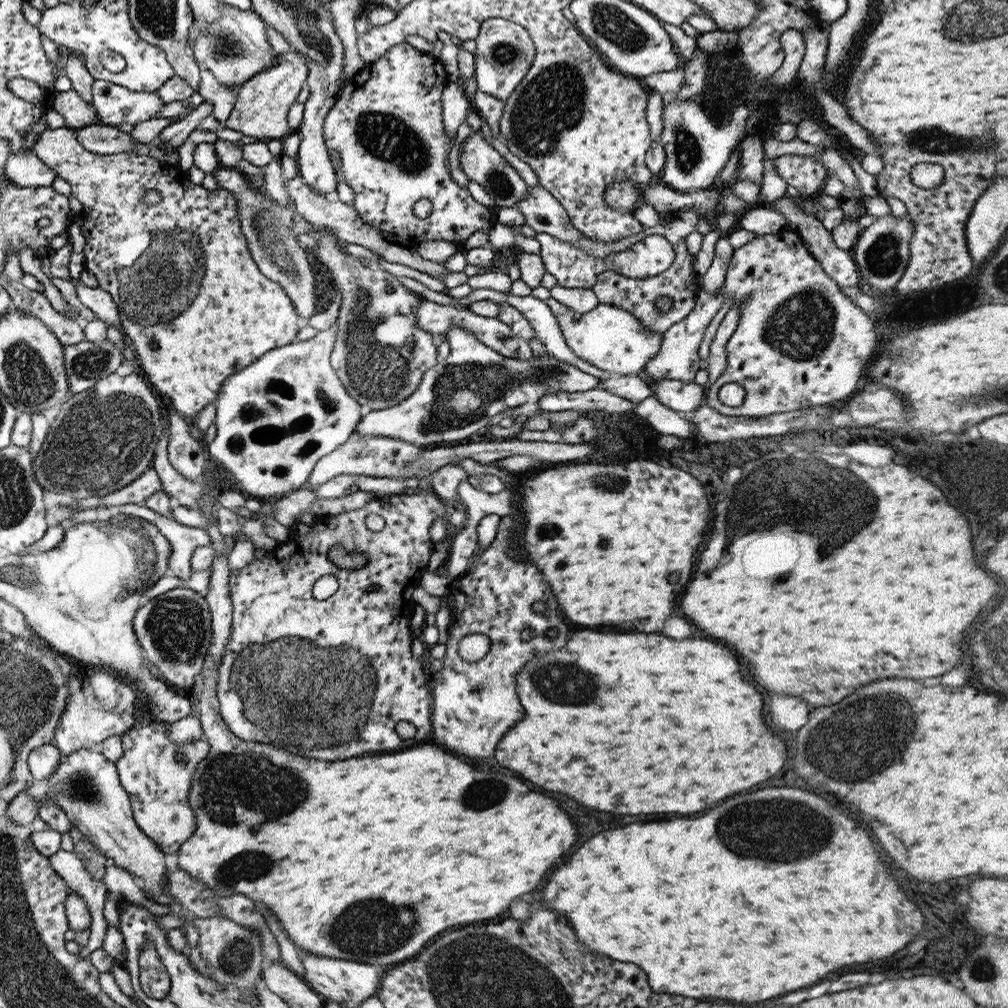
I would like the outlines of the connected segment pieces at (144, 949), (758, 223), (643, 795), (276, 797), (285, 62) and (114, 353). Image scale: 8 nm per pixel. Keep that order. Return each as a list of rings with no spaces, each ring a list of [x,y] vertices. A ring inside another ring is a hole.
[[[151,938],[145,940],[145,944],[139,950],[137,956],[138,980],[139,986],[143,993],[150,998],[161,999],[169,991],[169,978],[161,964],[161,960],[157,958],[153,944],[149,944]]]
[[[762,205],[749,206],[741,213],[740,228],[753,234],[775,234],[787,228],[786,221]]]
[[[579,630],[571,634],[559,650],[551,650],[545,654],[537,655],[525,662],[521,670],[515,673],[513,679],[515,694],[519,698],[519,704],[523,706],[525,716],[515,722],[497,742],[493,760],[515,772],[517,778],[523,778],[525,782],[537,786],[543,792],[553,792],[571,798],[573,802],[579,802],[589,808],[597,808],[601,812],[613,812],[613,814],[657,814],[657,812],[675,812],[675,814],[693,814],[703,810],[705,806],[711,808],[715,802],[737,794],[739,790],[751,788],[769,776],[773,776],[785,762],[785,744],[771,736],[767,724],[761,716],[761,696],[759,692],[753,692],[753,684],[739,680],[739,664],[735,660],[735,654],[731,654],[721,644],[715,644],[711,640],[669,640],[659,634],[601,634],[601,632],[589,632]]]
[[[208,470],[206,474],[206,480],[203,479],[203,485],[205,485],[205,489],[207,492],[203,494],[203,496],[199,496],[199,508],[197,510],[201,511],[203,515],[207,515],[209,517],[209,524],[205,530],[207,531],[207,535],[211,537],[211,542],[209,542],[209,546],[214,548],[218,554],[214,557],[212,565],[209,567],[211,572],[209,587],[205,596],[203,596],[206,604],[208,606],[208,612],[210,613],[210,628],[212,629],[211,641],[207,648],[207,654],[205,654],[205,658],[203,658],[203,668],[201,668],[200,674],[198,675],[198,680],[196,681],[196,687],[193,689],[191,694],[193,697],[197,698],[196,706],[194,707],[193,714],[197,717],[199,721],[202,733],[203,740],[208,744],[209,750],[207,751],[207,755],[197,763],[195,766],[195,771],[191,773],[191,781],[189,781],[189,791],[187,791],[187,804],[189,804],[189,808],[191,808],[191,812],[193,812],[193,818],[195,818],[195,827],[191,836],[187,838],[187,840],[183,841],[179,848],[176,850],[177,853],[177,862],[178,868],[181,870],[185,870],[189,876],[193,876],[195,880],[199,880],[199,882],[203,882],[215,896],[231,896],[231,894],[243,894],[243,896],[247,896],[247,898],[251,898],[255,904],[259,904],[259,906],[263,906],[263,908],[269,908],[269,912],[277,918],[277,922],[281,924],[281,928],[285,930],[285,934],[287,934],[289,940],[291,940],[292,944],[295,948],[301,948],[303,952],[309,952],[309,954],[315,954],[315,956],[327,956],[327,958],[339,958],[339,960],[349,960],[353,963],[359,964],[368,964],[373,966],[394,966],[395,964],[399,964],[399,962],[403,963],[403,960],[407,960],[407,956],[413,956],[413,954],[417,954],[423,946],[427,946],[435,936],[439,936],[441,932],[445,932],[445,930],[449,930],[449,928],[457,928],[457,926],[463,926],[463,924],[471,924],[471,922],[481,922],[481,920],[487,920],[487,918],[493,918],[493,916],[497,916],[497,914],[501,914],[505,908],[507,908],[507,904],[513,900],[513,898],[517,898],[517,896],[521,896],[521,894],[525,894],[525,892],[531,892],[539,882],[541,882],[541,878],[543,878],[543,874],[545,874],[545,866],[547,866],[547,870],[559,860],[559,844],[561,844],[561,854],[575,842],[575,828],[573,828],[573,824],[569,822],[569,818],[567,818],[567,814],[563,814],[559,808],[557,808],[557,802],[553,800],[553,798],[549,798],[549,796],[543,796],[541,792],[539,792],[539,798],[535,798],[535,792],[533,790],[529,790],[527,786],[523,786],[513,774],[509,774],[507,772],[507,776],[503,776],[503,774],[489,774],[489,772],[479,772],[479,770],[475,770],[473,766],[469,766],[463,758],[461,758],[461,762],[459,762],[459,758],[457,756],[451,756],[451,754],[447,754],[447,752],[443,752],[441,748],[435,748],[435,746],[419,746],[419,748],[409,748],[409,750],[403,750],[403,752],[397,752],[397,754],[387,754],[387,756],[369,756],[369,758],[351,758],[351,760],[339,760],[339,762],[331,762],[331,764],[327,764],[327,762],[323,762],[323,760],[313,760],[313,758],[302,757],[299,755],[293,756],[290,752],[285,752],[285,750],[279,750],[279,748],[275,748],[275,746],[269,746],[269,744],[261,744],[253,741],[245,741],[237,738],[226,726],[225,722],[223,722],[221,716],[219,716],[219,703],[217,703],[216,695],[215,695],[215,686],[217,682],[217,668],[219,668],[219,663],[221,663],[221,656],[225,652],[225,645],[229,642],[230,638],[230,625],[231,625],[231,614],[232,614],[232,604],[231,600],[228,598],[228,569],[226,568],[226,556],[228,553],[224,552],[223,549],[223,534],[217,530],[217,507],[213,506],[213,502],[209,502],[209,497],[213,497],[213,495],[217,495],[217,491],[215,489],[215,482],[212,480],[212,470]],[[225,860],[255,860],[257,864],[249,864],[249,862],[245,862],[245,864],[225,864]]]
[[[295,50],[279,53],[277,62],[267,71],[250,77],[236,89],[235,103],[224,127],[257,140],[282,140],[291,134],[286,122],[289,108],[296,102],[307,74],[307,56]]]
[[[107,340],[64,346],[63,366],[68,378],[68,394],[83,392],[109,373],[123,371],[123,358],[119,346]]]

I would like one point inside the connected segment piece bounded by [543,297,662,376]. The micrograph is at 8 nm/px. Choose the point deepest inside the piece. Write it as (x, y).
(612, 340)

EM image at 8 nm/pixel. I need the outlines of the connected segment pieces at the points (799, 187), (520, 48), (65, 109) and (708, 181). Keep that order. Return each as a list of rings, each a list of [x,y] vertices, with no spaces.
[[[780,154],[774,158],[773,166],[790,192],[800,194],[803,198],[811,198],[821,193],[827,172],[820,160],[815,162],[809,156]]]
[[[503,18],[483,20],[474,42],[473,73],[477,90],[504,102],[528,72],[535,56],[535,46],[523,26]]]
[[[73,90],[56,93],[49,107],[56,111],[64,121],[64,127],[78,130],[82,127],[98,123],[92,106],[83,103]]]
[[[663,93],[661,97],[662,132],[659,140],[665,162],[661,167],[660,182],[681,193],[715,187],[717,174],[724,167],[732,149],[739,149],[740,142],[745,138],[747,112],[744,104],[733,110],[731,121],[721,129],[711,124],[703,113],[702,106],[695,104],[693,100],[677,102],[673,93]]]

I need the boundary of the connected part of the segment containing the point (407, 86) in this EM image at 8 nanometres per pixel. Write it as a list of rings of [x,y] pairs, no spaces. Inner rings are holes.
[[[407,42],[393,45],[391,49],[387,49],[381,57],[375,61],[366,63],[351,79],[345,80],[337,92],[335,103],[333,107],[327,112],[322,126],[322,138],[324,139],[325,147],[328,153],[336,153],[339,157],[339,169],[335,171],[336,178],[341,178],[347,182],[347,186],[353,191],[353,205],[357,216],[363,223],[371,225],[383,235],[391,234],[393,242],[399,244],[418,244],[419,242],[427,240],[445,240],[447,242],[456,243],[456,241],[465,241],[473,232],[485,232],[490,229],[499,220],[498,211],[494,208],[489,208],[477,204],[471,198],[469,191],[465,188],[460,188],[449,175],[449,171],[445,164],[448,164],[448,151],[453,145],[452,138],[446,134],[442,123],[442,109],[440,106],[441,90],[446,84],[444,70],[439,60],[433,56],[417,52],[415,48],[411,48]],[[421,198],[427,198],[431,201],[431,213],[423,219],[416,218],[412,214],[412,207],[414,202]]]

